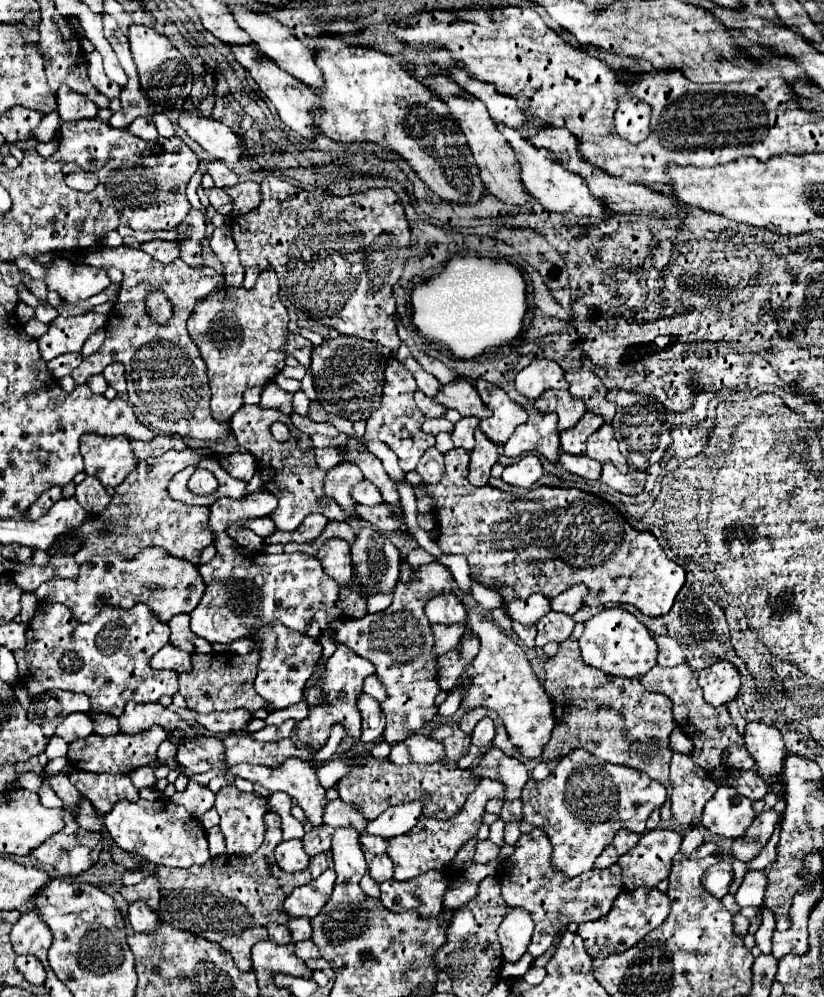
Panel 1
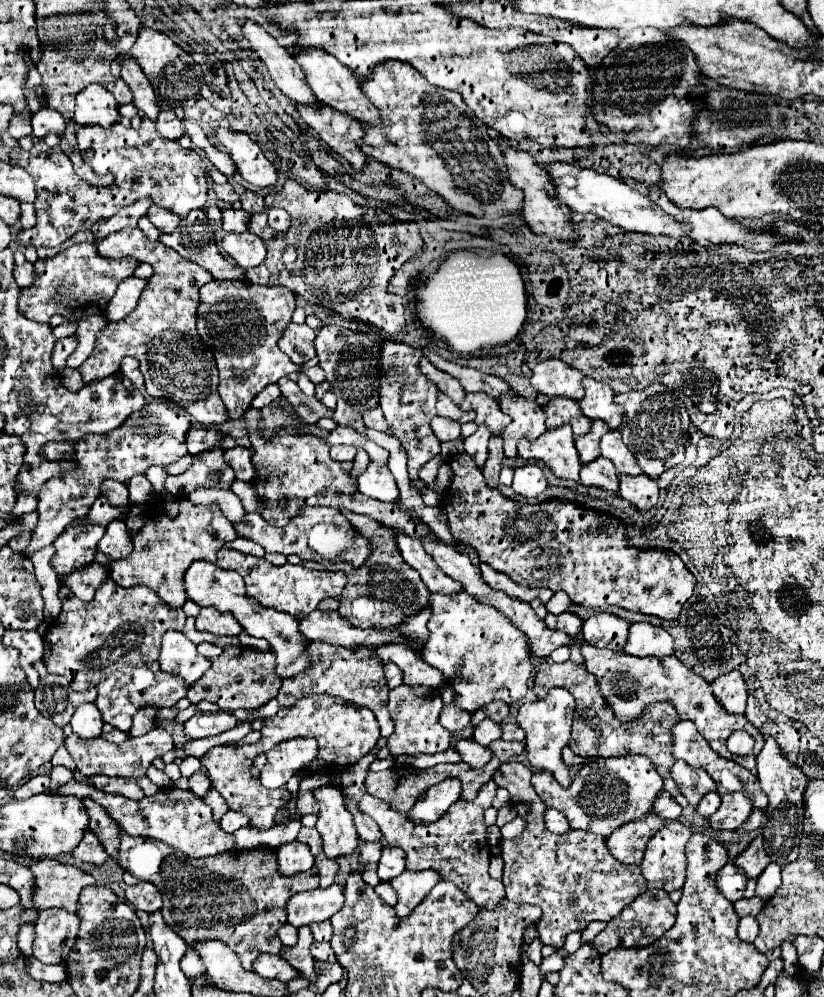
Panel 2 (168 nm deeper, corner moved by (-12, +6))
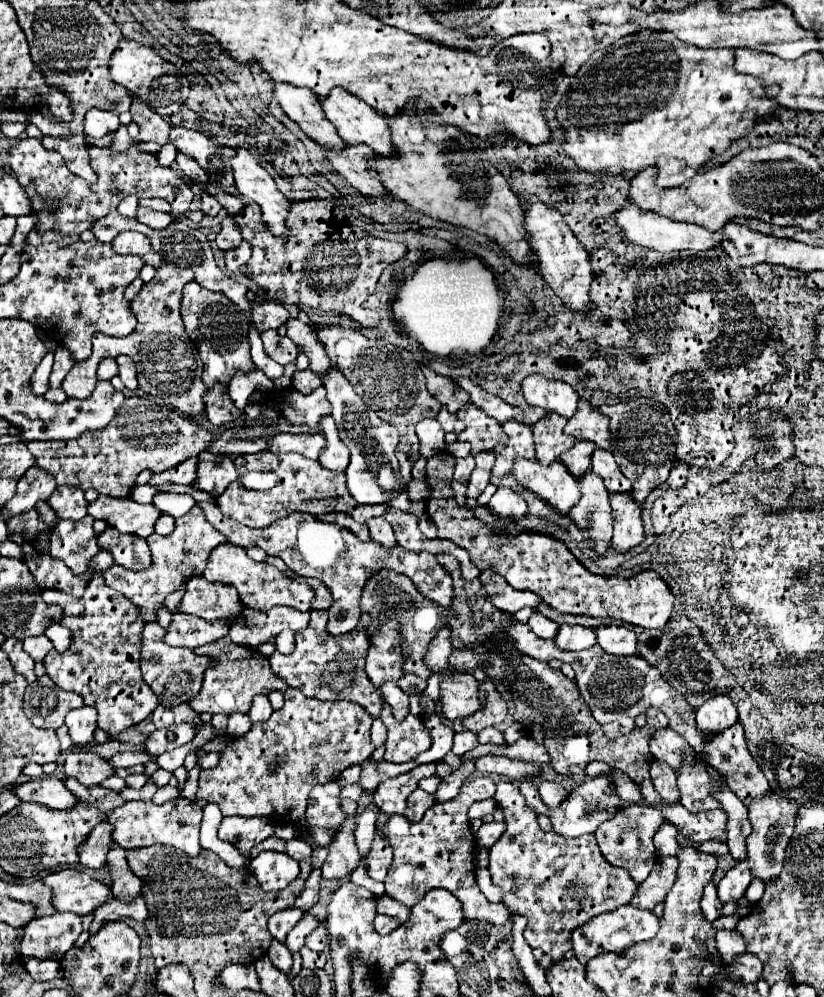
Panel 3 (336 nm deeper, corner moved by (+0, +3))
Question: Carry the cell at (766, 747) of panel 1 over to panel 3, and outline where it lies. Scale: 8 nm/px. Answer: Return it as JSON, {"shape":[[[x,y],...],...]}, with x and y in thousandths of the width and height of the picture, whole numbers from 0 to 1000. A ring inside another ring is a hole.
{"shape":[[[931,793],[928,797],[911,801],[909,805],[909,823],[911,823],[911,838],[907,840],[907,864],[911,870],[914,880],[926,882],[928,886],[938,880],[943,880],[950,872],[950,860],[955,846],[962,838],[962,827],[965,827],[965,815],[970,811],[970,803],[965,801],[950,801],[941,793]]]}

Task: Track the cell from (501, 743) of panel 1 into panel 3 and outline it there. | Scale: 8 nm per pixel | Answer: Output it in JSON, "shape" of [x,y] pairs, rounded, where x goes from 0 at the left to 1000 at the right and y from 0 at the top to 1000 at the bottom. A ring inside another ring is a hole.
{"shape":[[[591,729],[591,731],[581,733],[579,739],[581,739],[581,745],[603,745],[603,747],[613,745],[610,735],[606,731],[601,731],[601,729]]]}

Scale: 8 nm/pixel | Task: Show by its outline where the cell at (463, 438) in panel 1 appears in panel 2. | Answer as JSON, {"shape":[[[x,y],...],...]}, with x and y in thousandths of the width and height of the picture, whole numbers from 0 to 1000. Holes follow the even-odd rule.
{"shape":[[[581,427],[581,431],[574,437],[562,441],[564,443],[564,453],[576,461],[579,469],[584,469],[589,465],[589,461],[591,461],[591,441],[593,441],[593,437],[596,437],[593,429]]]}

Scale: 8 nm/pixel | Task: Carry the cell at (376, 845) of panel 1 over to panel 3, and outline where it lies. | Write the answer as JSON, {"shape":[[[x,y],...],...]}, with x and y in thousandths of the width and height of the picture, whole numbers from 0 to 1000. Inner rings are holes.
{"shape":[[[392,785],[382,787],[375,797],[373,811],[370,811],[370,827],[387,829],[387,831],[409,831],[424,817],[414,809],[411,799],[411,785]]]}

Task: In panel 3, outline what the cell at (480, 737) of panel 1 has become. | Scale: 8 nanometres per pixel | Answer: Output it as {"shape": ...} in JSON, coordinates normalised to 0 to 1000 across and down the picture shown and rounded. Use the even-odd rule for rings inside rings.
{"shape":[[[562,733],[562,735],[552,735],[552,741],[550,741],[550,755],[555,759],[559,759],[562,755],[576,751],[581,747],[579,743],[579,737],[574,733]]]}

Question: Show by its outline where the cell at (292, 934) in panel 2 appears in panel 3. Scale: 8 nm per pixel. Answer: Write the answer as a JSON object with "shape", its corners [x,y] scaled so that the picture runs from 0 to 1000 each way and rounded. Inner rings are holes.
{"shape":[[[331,942],[324,958],[329,960],[329,966],[334,966],[334,970],[339,970],[343,976],[351,976],[356,962],[353,962],[353,954],[348,954],[348,950],[343,946]]]}

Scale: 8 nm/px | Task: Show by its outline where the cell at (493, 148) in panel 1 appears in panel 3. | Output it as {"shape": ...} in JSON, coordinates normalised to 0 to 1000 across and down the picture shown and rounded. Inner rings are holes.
{"shape":[[[642,196],[637,202],[637,232],[640,242],[644,246],[644,252],[652,256],[652,270],[664,282],[664,286],[671,288],[671,292],[683,300],[683,304],[700,312],[715,310],[715,286],[720,282],[720,272],[715,266],[715,254],[710,248],[698,240],[688,224],[683,222],[683,216],[666,208],[664,204],[657,204],[649,196]]]}

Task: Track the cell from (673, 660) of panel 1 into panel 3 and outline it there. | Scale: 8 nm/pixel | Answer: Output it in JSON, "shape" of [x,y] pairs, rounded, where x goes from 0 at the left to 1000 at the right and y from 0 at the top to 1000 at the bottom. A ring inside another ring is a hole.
{"shape":[[[739,627],[739,629],[725,629],[725,645],[742,657],[773,657],[775,641],[771,633],[756,629],[756,627]]]}

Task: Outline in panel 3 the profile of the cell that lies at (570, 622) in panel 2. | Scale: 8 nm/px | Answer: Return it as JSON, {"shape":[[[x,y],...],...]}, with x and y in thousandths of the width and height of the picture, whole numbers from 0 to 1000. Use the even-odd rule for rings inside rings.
{"shape":[[[647,615],[644,621],[640,623],[640,627],[644,629],[644,633],[647,633],[649,637],[654,637],[654,639],[659,639],[659,641],[671,641],[671,639],[676,639],[676,633],[678,633],[678,627],[676,627],[674,623],[664,621],[664,619],[657,617],[657,615]]]}

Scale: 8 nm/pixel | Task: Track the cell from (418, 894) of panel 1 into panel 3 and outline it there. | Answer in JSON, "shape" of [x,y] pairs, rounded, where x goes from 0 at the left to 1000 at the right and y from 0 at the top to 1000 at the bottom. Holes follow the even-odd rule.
{"shape":[[[458,918],[455,920],[455,934],[458,936],[475,936],[477,932],[482,932],[484,930],[484,926],[482,926],[482,922],[479,920],[472,920],[472,918]]]}

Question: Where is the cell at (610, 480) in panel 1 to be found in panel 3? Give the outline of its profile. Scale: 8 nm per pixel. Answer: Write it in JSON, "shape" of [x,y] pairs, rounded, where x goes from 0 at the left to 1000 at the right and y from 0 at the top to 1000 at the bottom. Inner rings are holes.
{"shape":[[[744,494],[742,496],[744,509],[744,549],[749,553],[761,553],[775,547],[783,539],[778,527],[778,507],[766,498],[766,494]]]}

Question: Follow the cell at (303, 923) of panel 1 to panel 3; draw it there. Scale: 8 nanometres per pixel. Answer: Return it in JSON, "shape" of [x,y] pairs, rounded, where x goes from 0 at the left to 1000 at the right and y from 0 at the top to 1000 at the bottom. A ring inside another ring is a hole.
{"shape":[[[387,924],[387,928],[373,938],[373,946],[375,952],[380,954],[392,954],[397,950],[397,932],[394,932],[394,924]]]}

